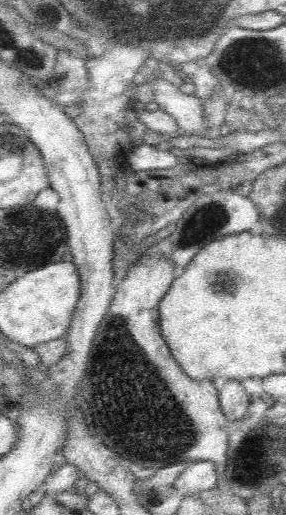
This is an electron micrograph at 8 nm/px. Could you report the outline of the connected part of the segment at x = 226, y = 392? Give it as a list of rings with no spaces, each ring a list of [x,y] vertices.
[[[234,378],[225,380],[218,388],[219,406],[230,423],[242,421],[248,414],[250,399],[240,380]]]

